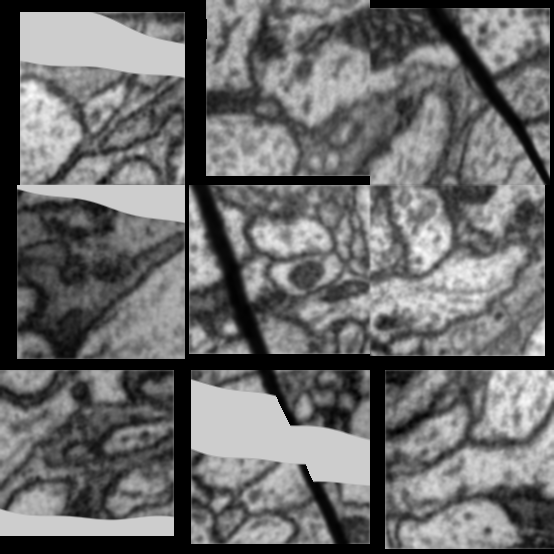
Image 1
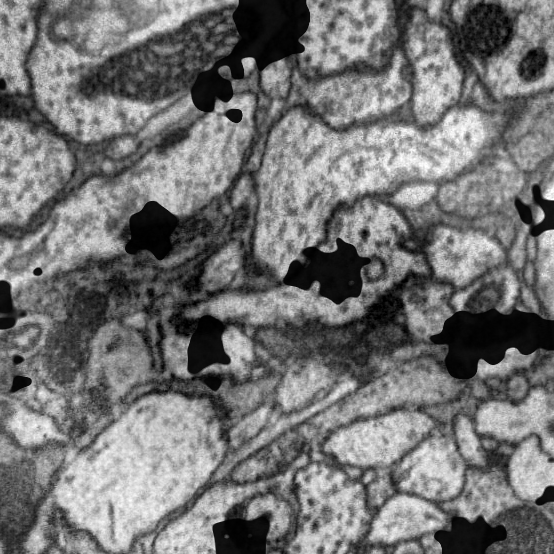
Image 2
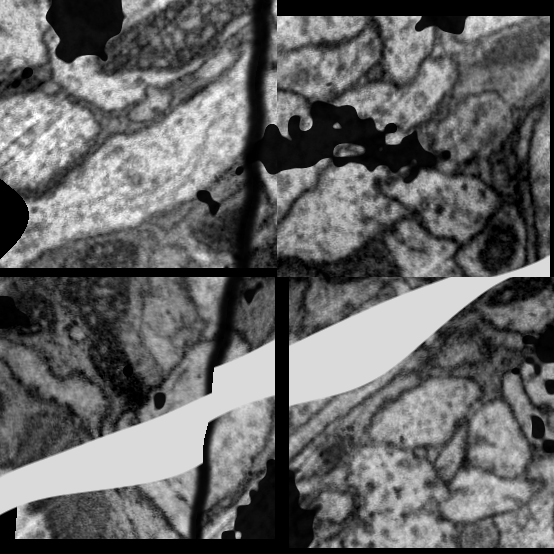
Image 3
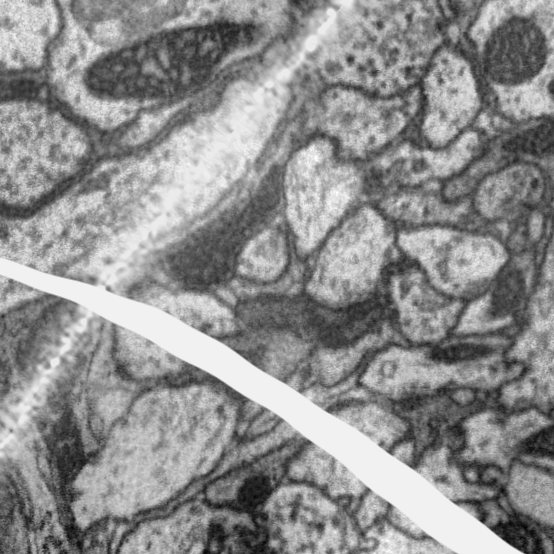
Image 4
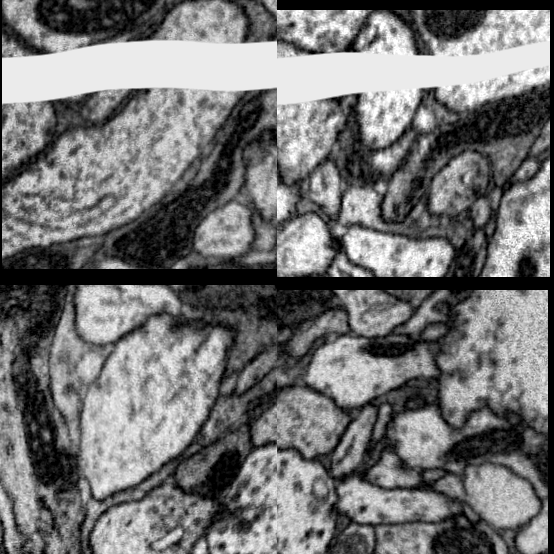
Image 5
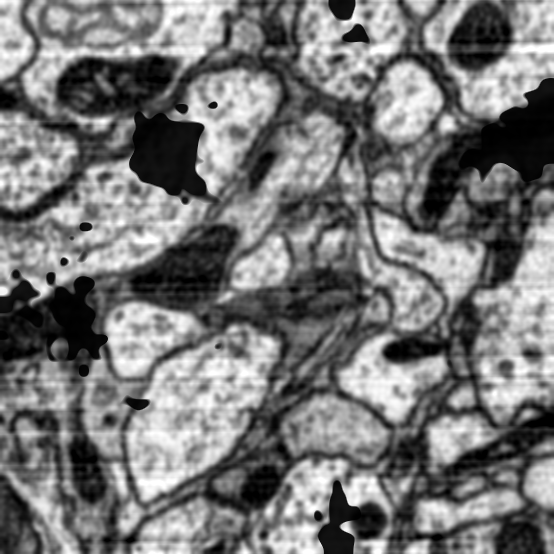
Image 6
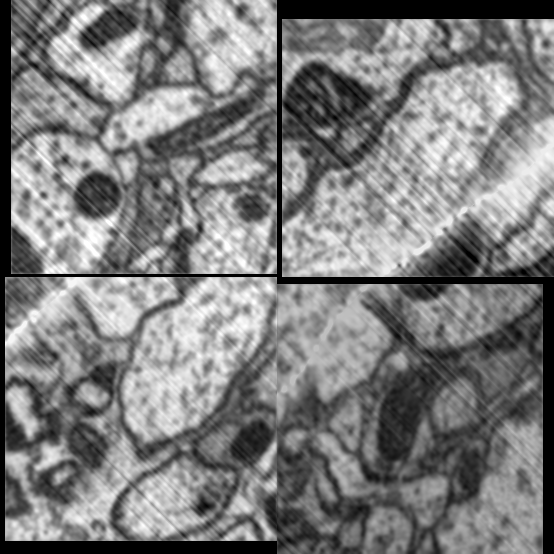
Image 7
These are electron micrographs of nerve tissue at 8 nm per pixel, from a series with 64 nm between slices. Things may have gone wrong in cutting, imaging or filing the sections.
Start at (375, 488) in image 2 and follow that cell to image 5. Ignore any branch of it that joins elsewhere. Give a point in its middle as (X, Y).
(350, 454)

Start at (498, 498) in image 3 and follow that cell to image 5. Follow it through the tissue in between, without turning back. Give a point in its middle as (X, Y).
(364, 503)

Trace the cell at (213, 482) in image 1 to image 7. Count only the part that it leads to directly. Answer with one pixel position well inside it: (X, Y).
(35, 102)

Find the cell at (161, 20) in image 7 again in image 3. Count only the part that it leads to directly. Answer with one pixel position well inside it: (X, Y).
(449, 206)

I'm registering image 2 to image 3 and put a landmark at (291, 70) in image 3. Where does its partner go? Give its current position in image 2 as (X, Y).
(316, 104)

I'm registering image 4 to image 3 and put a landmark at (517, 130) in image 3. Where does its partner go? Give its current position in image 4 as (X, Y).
(548, 202)

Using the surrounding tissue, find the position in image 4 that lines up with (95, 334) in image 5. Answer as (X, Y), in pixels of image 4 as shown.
(126, 371)

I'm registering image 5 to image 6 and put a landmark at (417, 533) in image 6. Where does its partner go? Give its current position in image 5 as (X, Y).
(361, 520)

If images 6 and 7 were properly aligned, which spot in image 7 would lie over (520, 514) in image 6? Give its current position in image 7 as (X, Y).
(249, 177)

